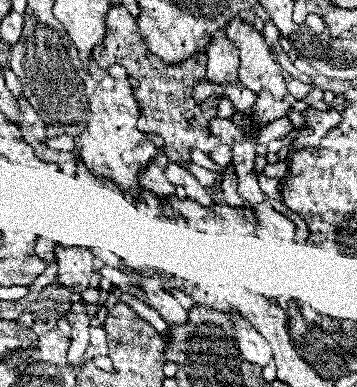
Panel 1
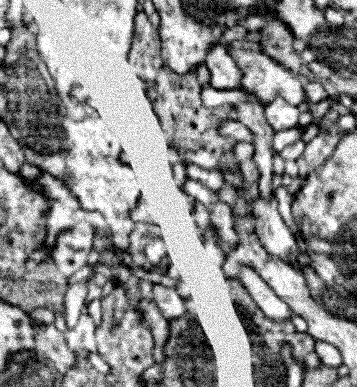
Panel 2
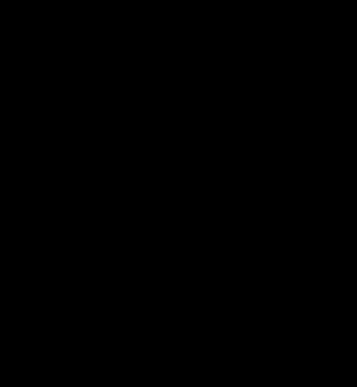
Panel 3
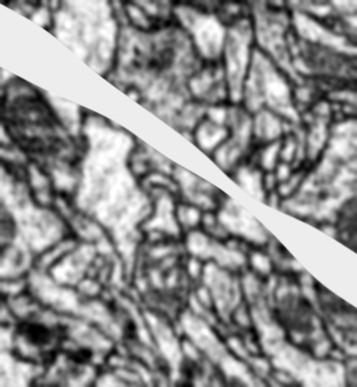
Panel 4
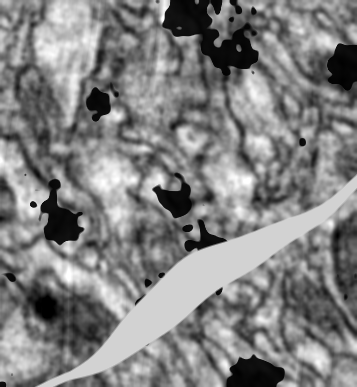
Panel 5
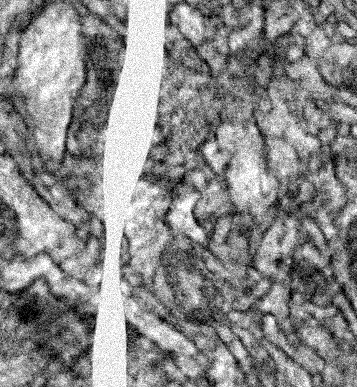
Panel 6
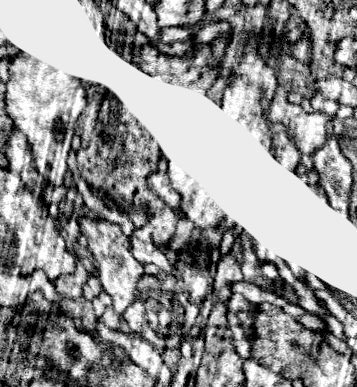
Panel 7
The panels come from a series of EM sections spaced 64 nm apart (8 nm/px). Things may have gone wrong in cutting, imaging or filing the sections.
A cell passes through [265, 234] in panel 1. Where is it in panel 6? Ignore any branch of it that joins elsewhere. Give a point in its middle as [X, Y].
[253, 191]

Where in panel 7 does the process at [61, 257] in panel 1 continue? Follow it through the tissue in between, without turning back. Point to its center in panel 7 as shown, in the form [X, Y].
[70, 286]

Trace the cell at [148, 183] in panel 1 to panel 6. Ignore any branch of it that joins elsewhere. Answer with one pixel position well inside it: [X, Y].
[182, 205]

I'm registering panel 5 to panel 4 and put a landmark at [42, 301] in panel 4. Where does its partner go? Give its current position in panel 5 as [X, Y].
[47, 272]

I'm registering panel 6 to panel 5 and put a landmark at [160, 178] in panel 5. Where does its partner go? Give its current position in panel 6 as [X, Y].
[188, 198]

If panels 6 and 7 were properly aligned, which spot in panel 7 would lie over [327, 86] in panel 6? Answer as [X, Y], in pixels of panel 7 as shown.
[330, 67]

